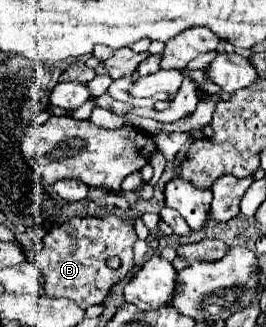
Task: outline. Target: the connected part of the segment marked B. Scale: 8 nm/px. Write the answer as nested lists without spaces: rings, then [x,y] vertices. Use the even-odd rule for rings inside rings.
[[[108,214],[104,218],[72,218],[62,226],[50,230],[44,238],[44,248],[34,260],[44,274],[44,294],[52,298],[70,298],[80,308],[102,304],[110,294],[110,288],[134,268],[132,246],[136,238],[138,236],[134,232],[132,218],[120,218],[114,214]],[[110,256],[118,256],[122,260],[122,266],[118,270],[110,270],[106,266],[106,260]]]

